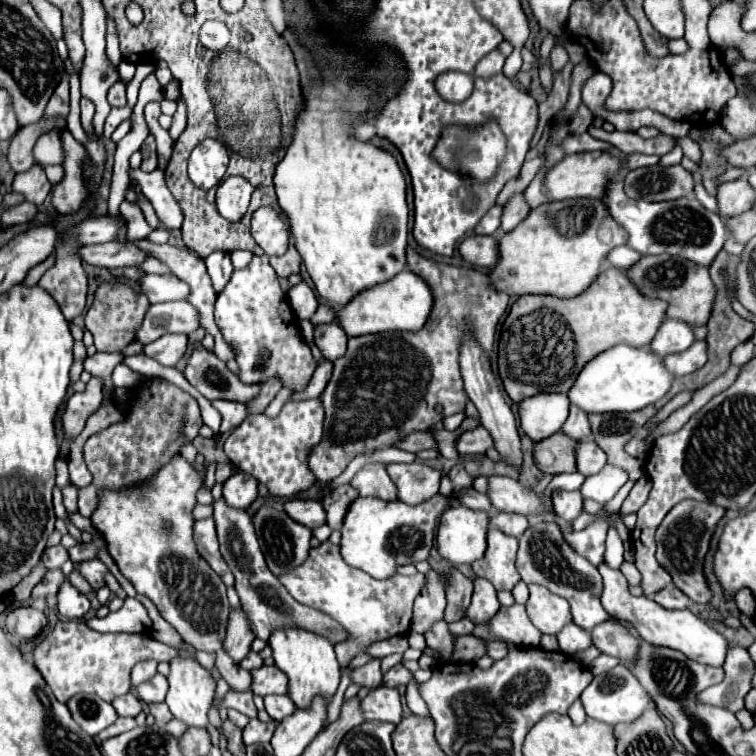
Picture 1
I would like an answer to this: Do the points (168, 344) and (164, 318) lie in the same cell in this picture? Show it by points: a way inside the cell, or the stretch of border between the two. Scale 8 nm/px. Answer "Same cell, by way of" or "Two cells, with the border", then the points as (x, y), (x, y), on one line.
Two cells, with the border (144, 346), (153, 343), (156, 339), (159, 339), (160, 337), (162, 337), (162, 335), (165, 334), (185, 333), (188, 335)

